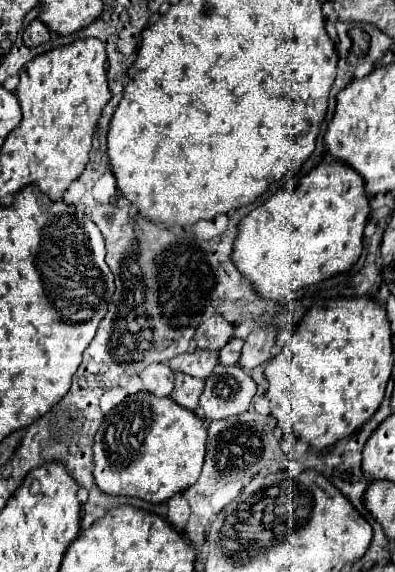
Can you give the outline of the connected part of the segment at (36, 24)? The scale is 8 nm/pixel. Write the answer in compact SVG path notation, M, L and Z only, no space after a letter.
M35 18L23 32L23 44L27 44L29 48L35 48L47 40L49 40L49 30L47 30L47 26L43 26L43 22L39 18Z

